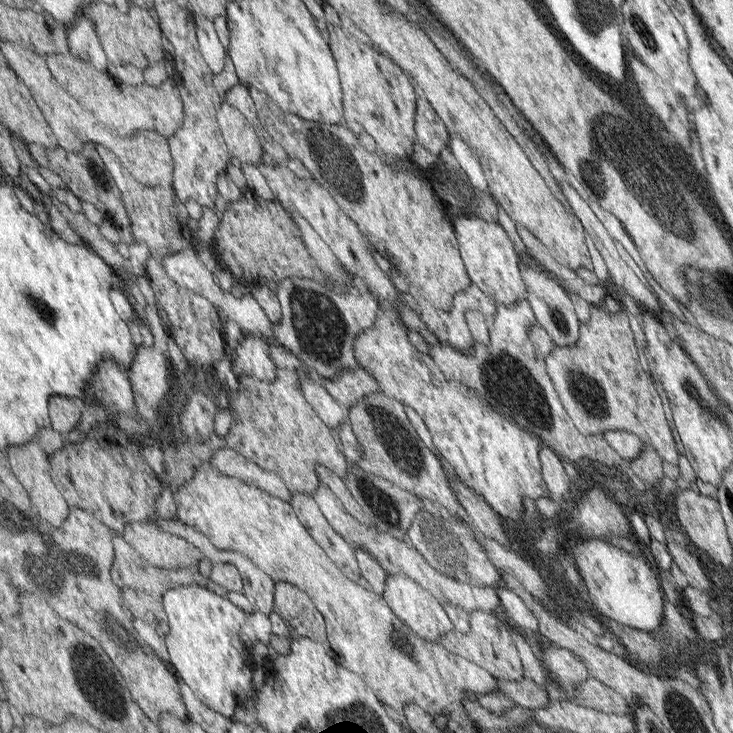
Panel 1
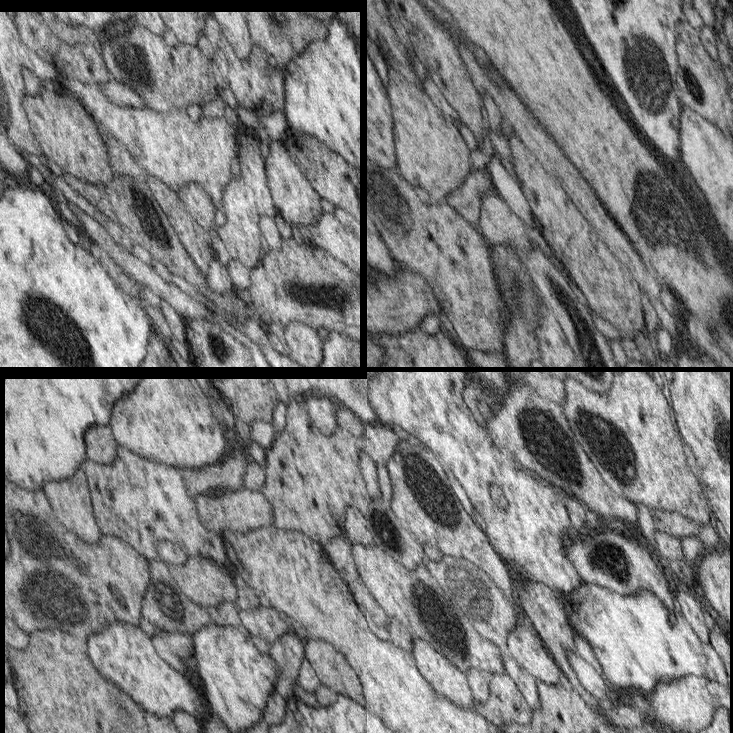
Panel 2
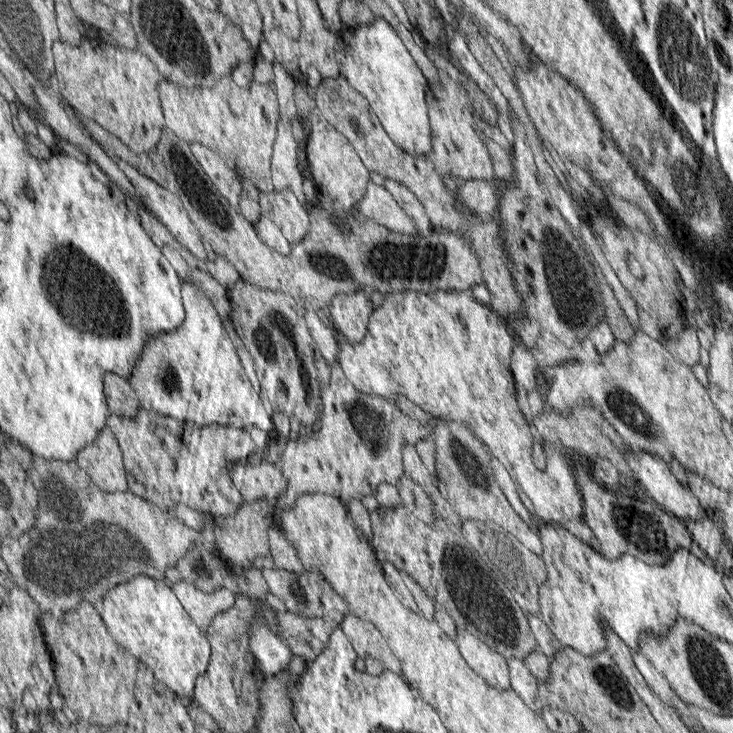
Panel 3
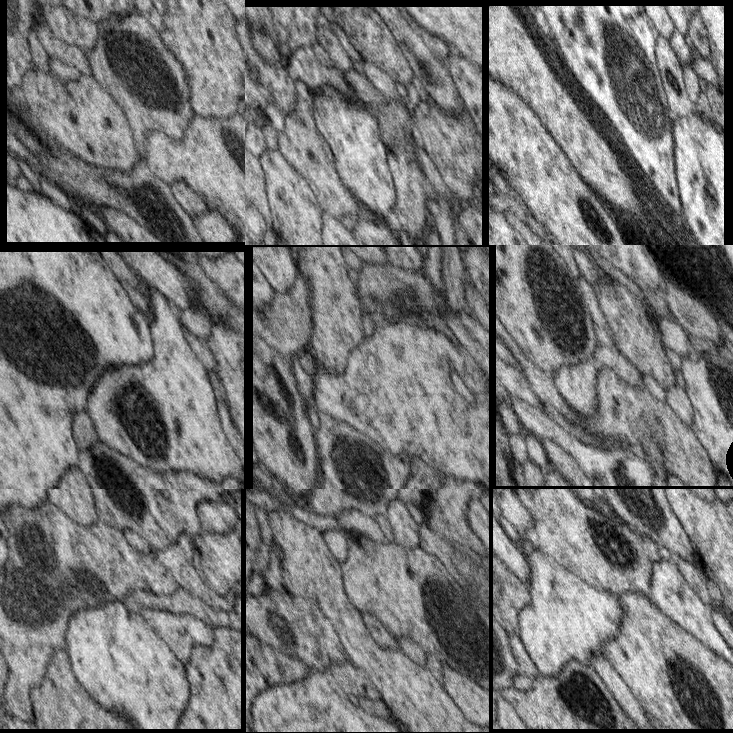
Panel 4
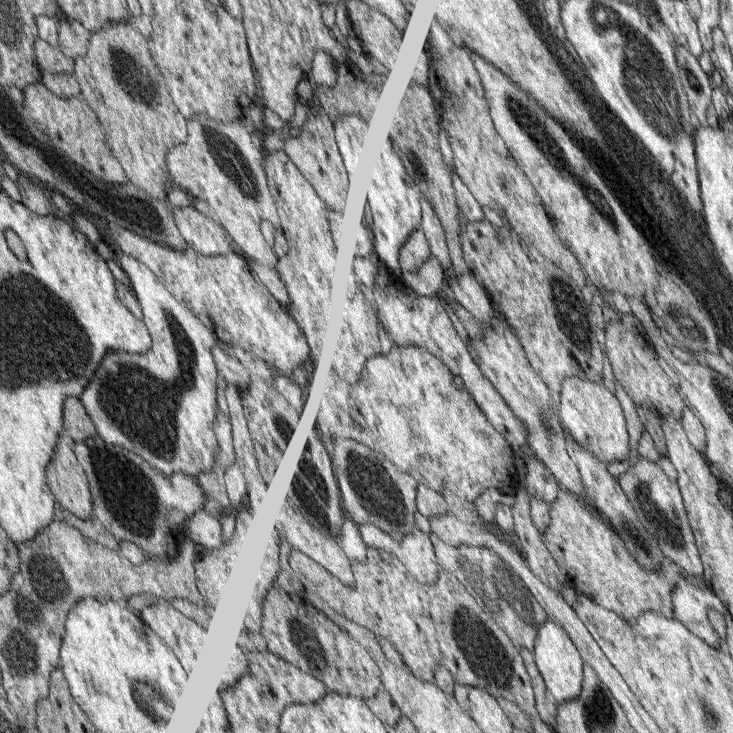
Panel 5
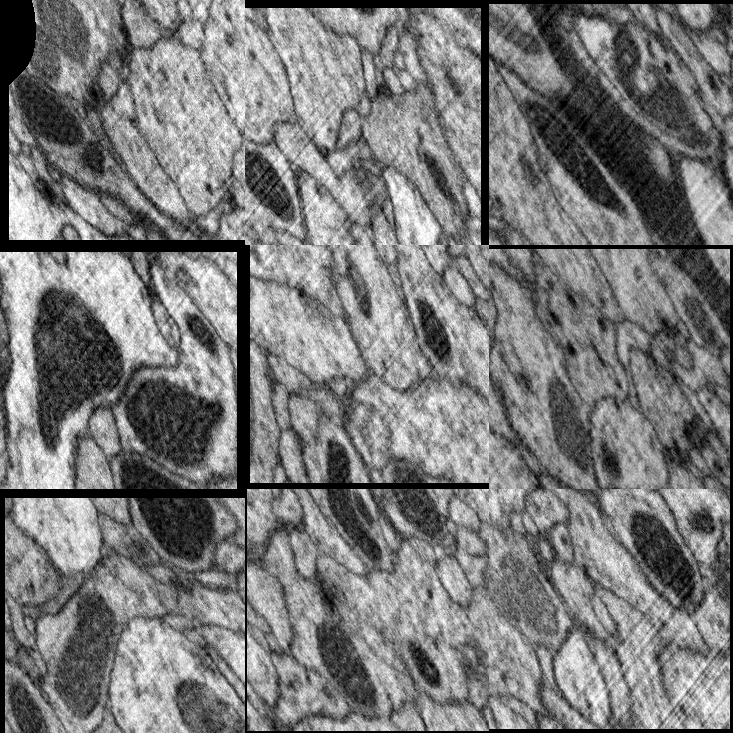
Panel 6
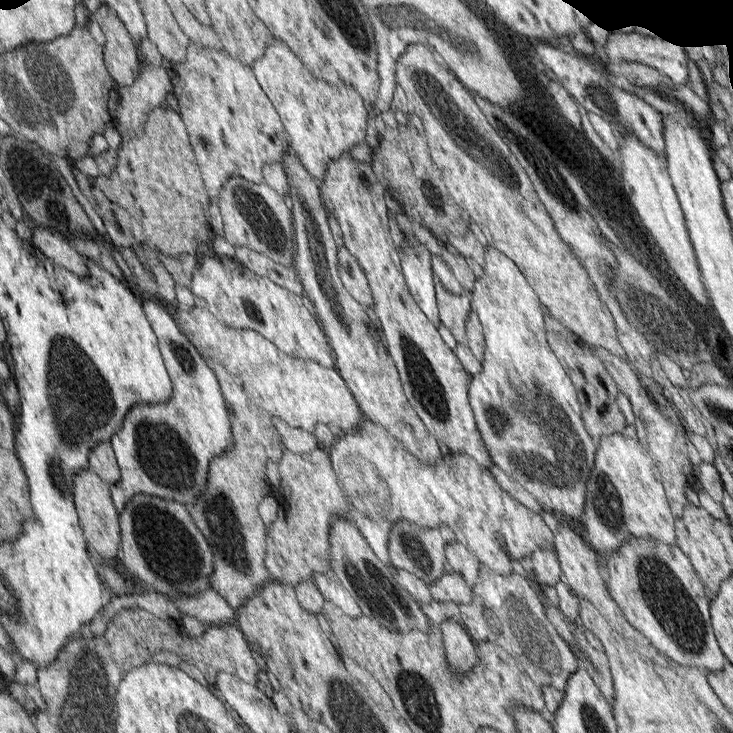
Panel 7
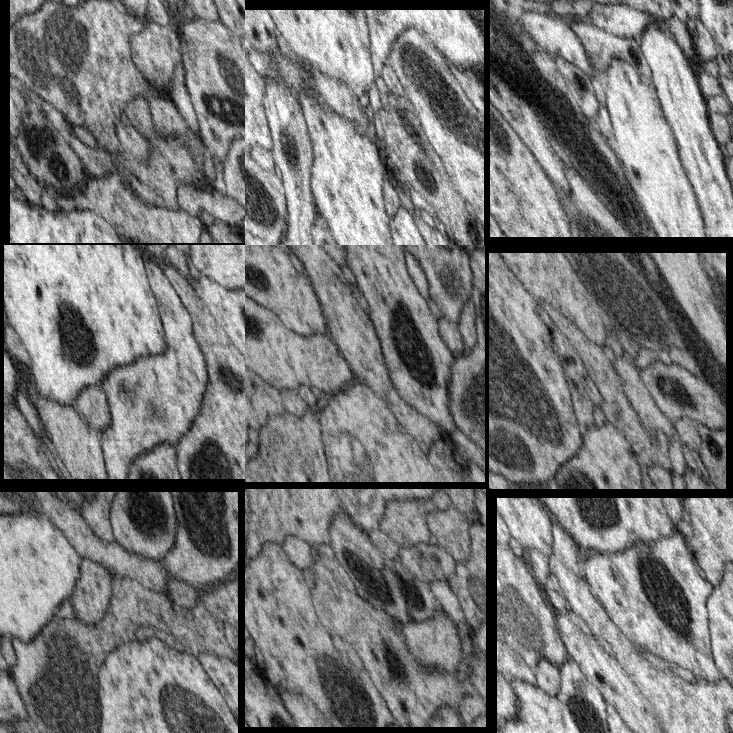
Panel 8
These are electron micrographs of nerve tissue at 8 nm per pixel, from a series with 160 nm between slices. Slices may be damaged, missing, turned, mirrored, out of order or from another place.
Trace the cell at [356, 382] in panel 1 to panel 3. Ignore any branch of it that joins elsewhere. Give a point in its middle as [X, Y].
[361, 441]

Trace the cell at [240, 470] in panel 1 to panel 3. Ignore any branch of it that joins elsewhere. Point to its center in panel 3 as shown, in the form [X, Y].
[263, 481]

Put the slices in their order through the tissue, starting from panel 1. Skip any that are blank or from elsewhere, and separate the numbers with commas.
1, 2, 3, 4, 5, 6, 7, 8

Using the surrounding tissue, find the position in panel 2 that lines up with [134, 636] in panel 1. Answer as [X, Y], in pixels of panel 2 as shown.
[153, 665]

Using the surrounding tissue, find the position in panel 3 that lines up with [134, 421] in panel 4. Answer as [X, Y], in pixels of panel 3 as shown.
[169, 384]

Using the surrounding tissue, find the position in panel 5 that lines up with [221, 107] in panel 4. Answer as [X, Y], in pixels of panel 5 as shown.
[206, 107]

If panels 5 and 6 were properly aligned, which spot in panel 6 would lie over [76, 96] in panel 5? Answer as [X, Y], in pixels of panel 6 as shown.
[123, 99]

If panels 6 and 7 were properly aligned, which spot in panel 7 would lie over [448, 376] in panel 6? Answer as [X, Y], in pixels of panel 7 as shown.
[431, 414]

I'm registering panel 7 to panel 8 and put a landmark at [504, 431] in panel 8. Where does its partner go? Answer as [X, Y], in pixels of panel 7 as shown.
[530, 457]

